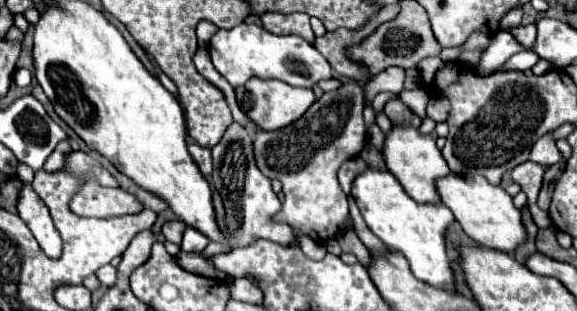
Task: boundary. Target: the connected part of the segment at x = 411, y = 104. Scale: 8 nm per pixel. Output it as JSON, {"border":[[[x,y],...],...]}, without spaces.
{"border":[[[413,89],[413,91],[401,91],[399,95],[397,95],[397,99],[399,101],[403,101],[413,113],[417,113],[421,119],[425,119],[427,117],[427,113],[425,113],[425,109],[427,109],[427,103],[429,103],[429,93],[425,91],[425,89]]]}

